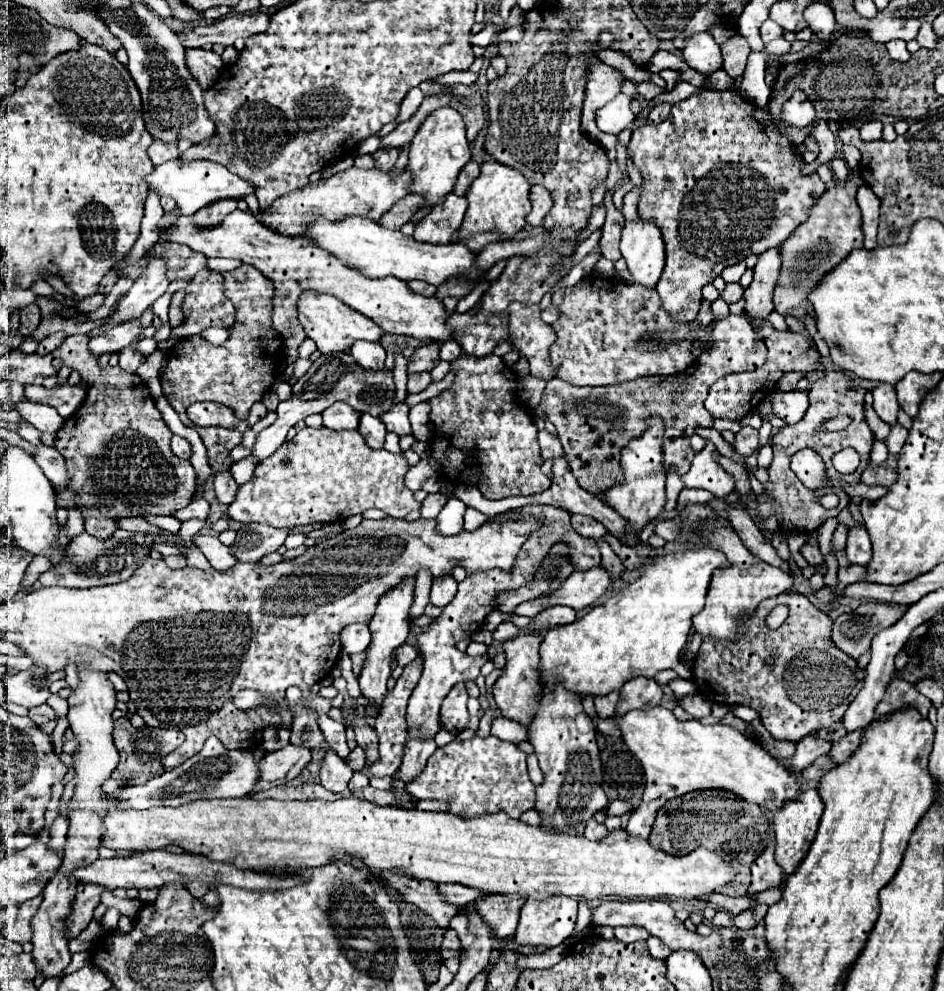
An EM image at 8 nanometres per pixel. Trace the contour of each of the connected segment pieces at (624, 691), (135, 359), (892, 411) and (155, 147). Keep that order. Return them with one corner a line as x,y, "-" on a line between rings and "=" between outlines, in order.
641,676
629,680
619,692
621,692
621,700
615,708
617,716
627,714
629,710
643,710
647,706
655,706
661,702
663,696
663,690
655,680
=
131,344
123,352
119,352
119,366
127,372
135,372
141,366
141,358
143,358
143,354
=
879,384
871,394
873,394
873,408
875,408
877,416
885,424
895,426
897,424
897,412
899,412
895,388
891,384
=
155,140
151,146
149,146
149,158
155,166
167,162
167,160
175,160
179,156
179,150
177,150
177,142
159,142

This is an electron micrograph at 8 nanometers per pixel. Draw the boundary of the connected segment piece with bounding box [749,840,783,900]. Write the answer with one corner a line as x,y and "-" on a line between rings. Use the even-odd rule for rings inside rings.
771,840
767,850
763,852
763,856
759,856
751,866
751,872
753,872
753,882
749,886
751,900
755,900
757,894
777,888
783,882
783,870
773,858
773,848
775,848
775,842

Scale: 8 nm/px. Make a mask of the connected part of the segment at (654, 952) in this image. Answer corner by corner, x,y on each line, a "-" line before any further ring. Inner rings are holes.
649,938
647,940
647,946
649,946
649,952
651,952
651,956
653,958
661,958
661,960
665,960
669,954
671,954
671,948
669,946
665,946
659,938

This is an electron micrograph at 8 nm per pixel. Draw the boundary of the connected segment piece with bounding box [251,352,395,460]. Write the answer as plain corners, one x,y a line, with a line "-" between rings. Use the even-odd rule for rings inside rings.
345,352
321,354
311,364
307,374
293,384
291,398
285,402
279,402
275,424
271,424
263,432
259,432
257,442
251,450
251,456
259,458
259,460
269,458
285,442
289,428
293,428
299,420
305,420
311,414
321,414
325,408
329,408
331,404
335,404
339,400
347,402
357,412
369,412
371,416
379,416
393,406
393,400
395,400
393,374
387,370
381,370
381,372
365,370
351,358
351,354
345,354

